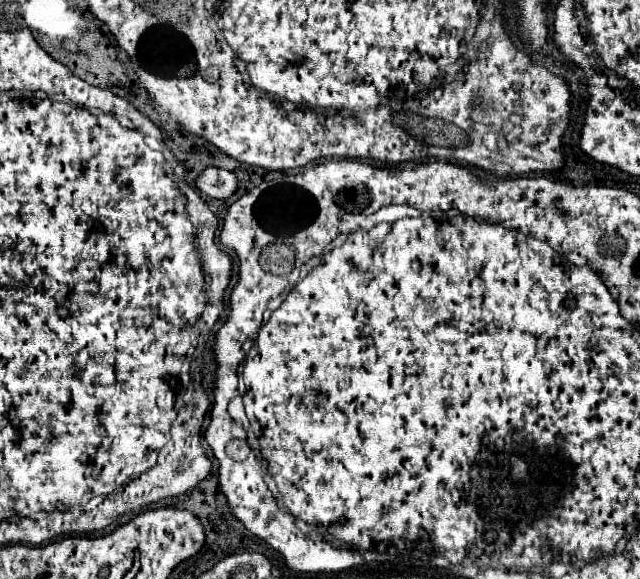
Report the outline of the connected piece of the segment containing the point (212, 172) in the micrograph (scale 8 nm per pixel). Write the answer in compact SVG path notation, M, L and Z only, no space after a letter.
M206 168L202 176L196 180L196 186L200 192L204 192L210 198L228 200L238 190L240 184L238 184L238 178L228 170Z

